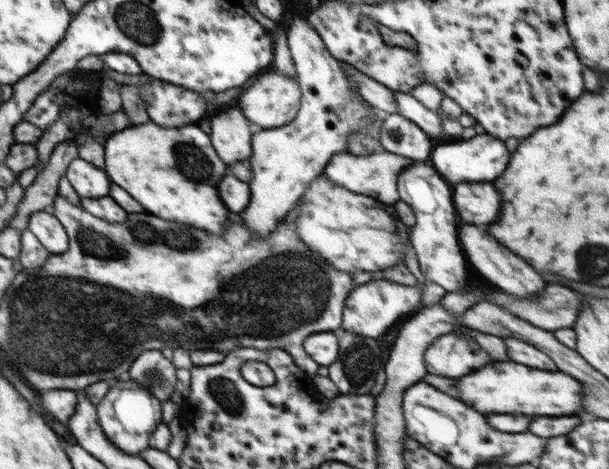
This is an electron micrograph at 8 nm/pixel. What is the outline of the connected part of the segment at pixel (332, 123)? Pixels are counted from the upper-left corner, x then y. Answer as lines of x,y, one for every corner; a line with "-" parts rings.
295,16
291,21
292,24
287,30
288,48
296,67
296,81
301,91
301,107
296,118
288,122
288,125
276,129
263,129
252,135
252,154
249,160
252,169
252,180
249,184
251,198
250,204
242,211
240,218
250,228
251,234
259,238
271,236
277,224
296,207
310,182
323,174
324,167
330,158
336,153
348,152
352,136
356,132
368,130
372,126
373,118
378,116
374,108
361,98
360,94
357,94
357,90
352,89
340,61
328,52
324,41
314,27
302,17

